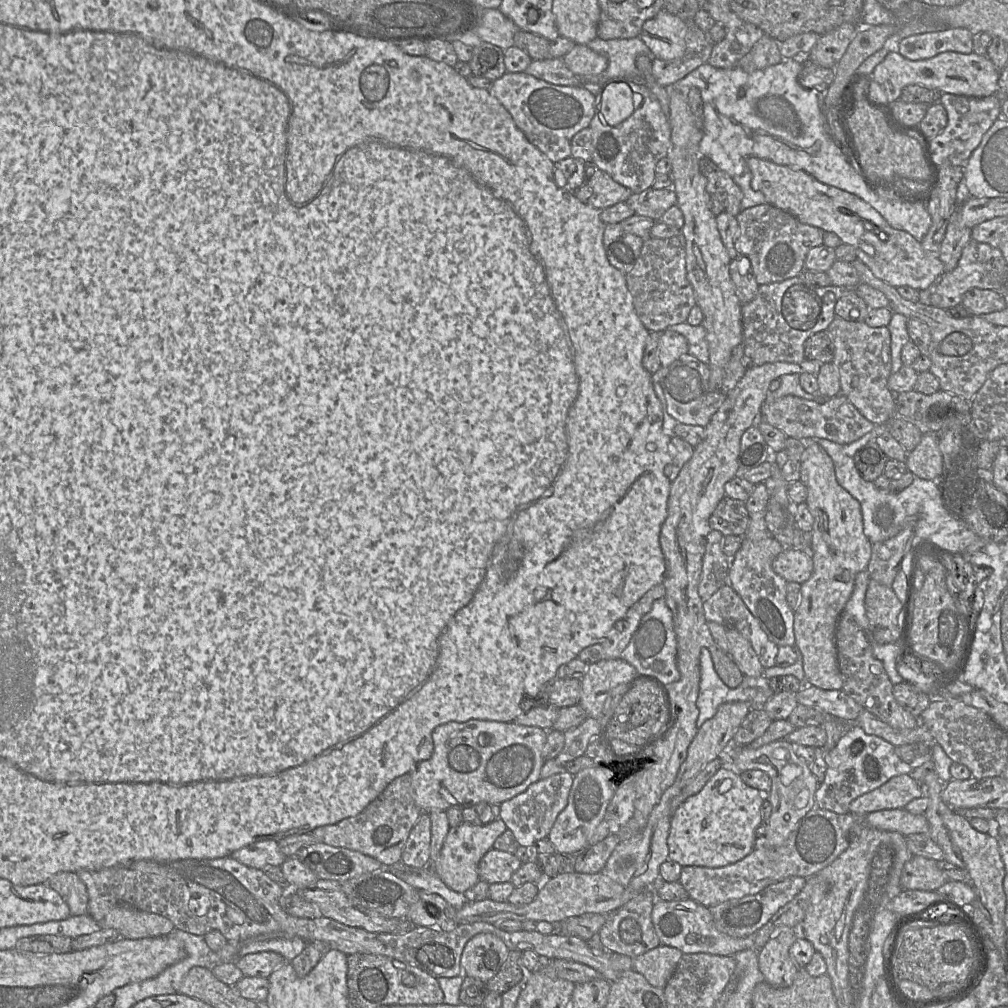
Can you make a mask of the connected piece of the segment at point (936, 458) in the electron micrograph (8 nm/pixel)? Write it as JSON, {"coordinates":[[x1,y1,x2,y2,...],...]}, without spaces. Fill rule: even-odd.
{"coordinates":[[938,432,923,434,916,448,907,454,905,463,908,471,915,476,926,480,938,480,944,471]]}

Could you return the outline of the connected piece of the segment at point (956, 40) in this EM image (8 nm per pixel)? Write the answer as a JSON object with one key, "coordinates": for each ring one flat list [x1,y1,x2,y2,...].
{"coordinates":[[966,28,915,34,900,40,894,50,913,61,932,58,947,51,969,54,973,52,972,36]]}

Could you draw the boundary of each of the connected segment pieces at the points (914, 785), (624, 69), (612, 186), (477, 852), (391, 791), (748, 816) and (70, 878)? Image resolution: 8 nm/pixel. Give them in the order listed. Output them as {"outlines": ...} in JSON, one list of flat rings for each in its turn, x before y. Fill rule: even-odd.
{"outlines":[[[898,775,879,788,853,800,849,807,849,813,856,816,866,816,876,811,903,809,911,801,924,794,923,785,911,775]],[[599,37,590,41,588,47,608,60,606,70,598,77,594,92,613,78,626,78,638,85,644,85,644,79,636,66,636,59,645,55,651,61,656,59,651,50,639,37,630,39,603,40]],[[592,161,585,163,585,178,574,195,583,203,603,210,619,202,625,202,632,191,598,168]],[[502,819,484,826,462,822,457,827,451,827,445,838,440,857,432,866,433,871,449,888,464,893,480,880,478,873,480,860,493,848,495,840,507,829]],[[411,775,394,779,384,791,359,814,345,818,336,824,325,825,311,833,319,843,358,851,373,857,384,866,398,864,411,829,421,813,413,798]],[[730,759,709,779,703,789,686,799,672,814,668,836,669,859,684,866,719,868,733,864,751,853,755,847,755,830,763,822,761,807,764,795,746,785,740,772,730,766]],[[58,872,46,884,59,893,69,906,71,915,88,914,87,888,76,872]]]}

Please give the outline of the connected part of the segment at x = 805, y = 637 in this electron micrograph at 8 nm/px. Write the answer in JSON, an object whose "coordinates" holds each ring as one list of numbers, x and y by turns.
{"coordinates":[[802,439,802,441,805,450,801,458,799,480,807,488,806,504,814,518,810,533,813,573,806,582,801,584,800,601,794,610,795,641,803,657,804,683,824,690,842,690,843,678,837,656,836,627,853,592,856,575,868,567,871,543,864,534,860,503,837,482,831,457,815,440]]}

